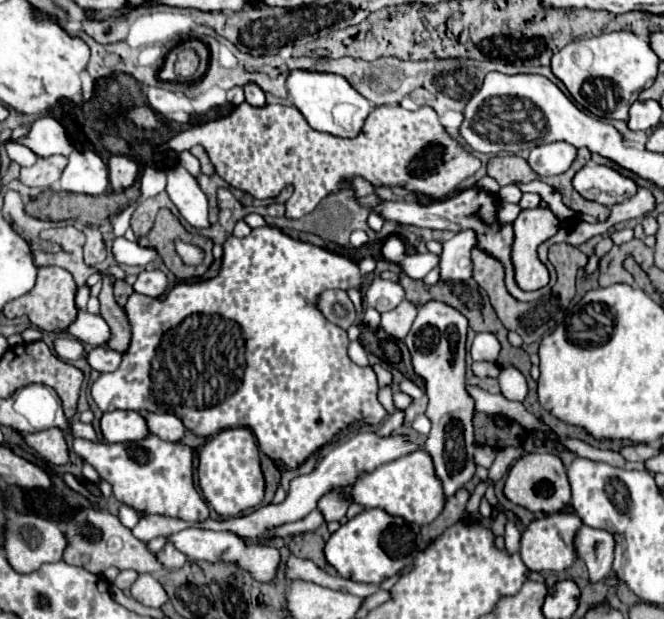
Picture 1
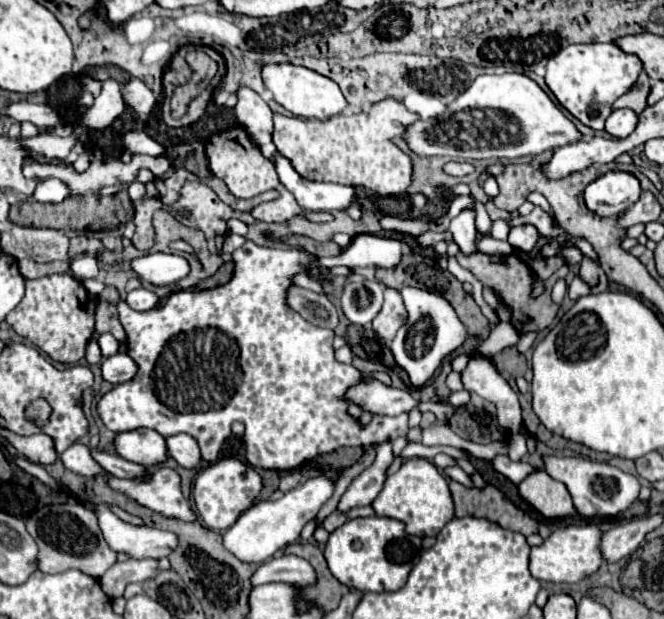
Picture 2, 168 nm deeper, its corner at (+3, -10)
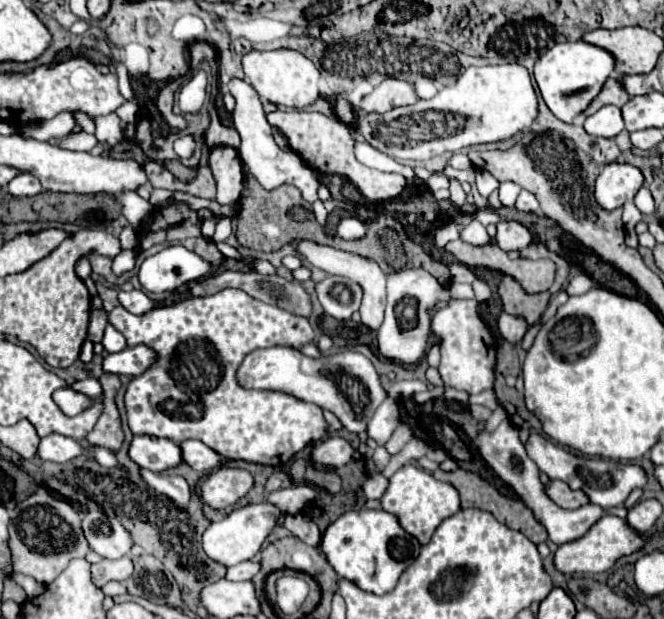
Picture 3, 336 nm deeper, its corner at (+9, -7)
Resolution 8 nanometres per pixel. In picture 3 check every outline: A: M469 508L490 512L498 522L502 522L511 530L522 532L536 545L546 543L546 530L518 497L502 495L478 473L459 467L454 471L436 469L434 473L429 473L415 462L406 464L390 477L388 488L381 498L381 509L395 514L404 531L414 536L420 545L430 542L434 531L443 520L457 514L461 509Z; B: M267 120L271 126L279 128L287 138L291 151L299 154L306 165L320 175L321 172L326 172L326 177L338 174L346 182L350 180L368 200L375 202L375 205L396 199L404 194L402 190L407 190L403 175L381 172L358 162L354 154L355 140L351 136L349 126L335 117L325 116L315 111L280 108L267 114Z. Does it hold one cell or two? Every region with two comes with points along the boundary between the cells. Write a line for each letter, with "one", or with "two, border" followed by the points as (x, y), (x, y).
A: two, border (433, 473), (437, 479), (447, 481), (457, 491), (461, 508)
B: one

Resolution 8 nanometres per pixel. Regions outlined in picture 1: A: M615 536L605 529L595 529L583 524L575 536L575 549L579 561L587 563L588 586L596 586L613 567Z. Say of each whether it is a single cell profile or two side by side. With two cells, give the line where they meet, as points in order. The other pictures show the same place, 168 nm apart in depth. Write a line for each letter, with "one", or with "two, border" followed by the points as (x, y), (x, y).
A: one

